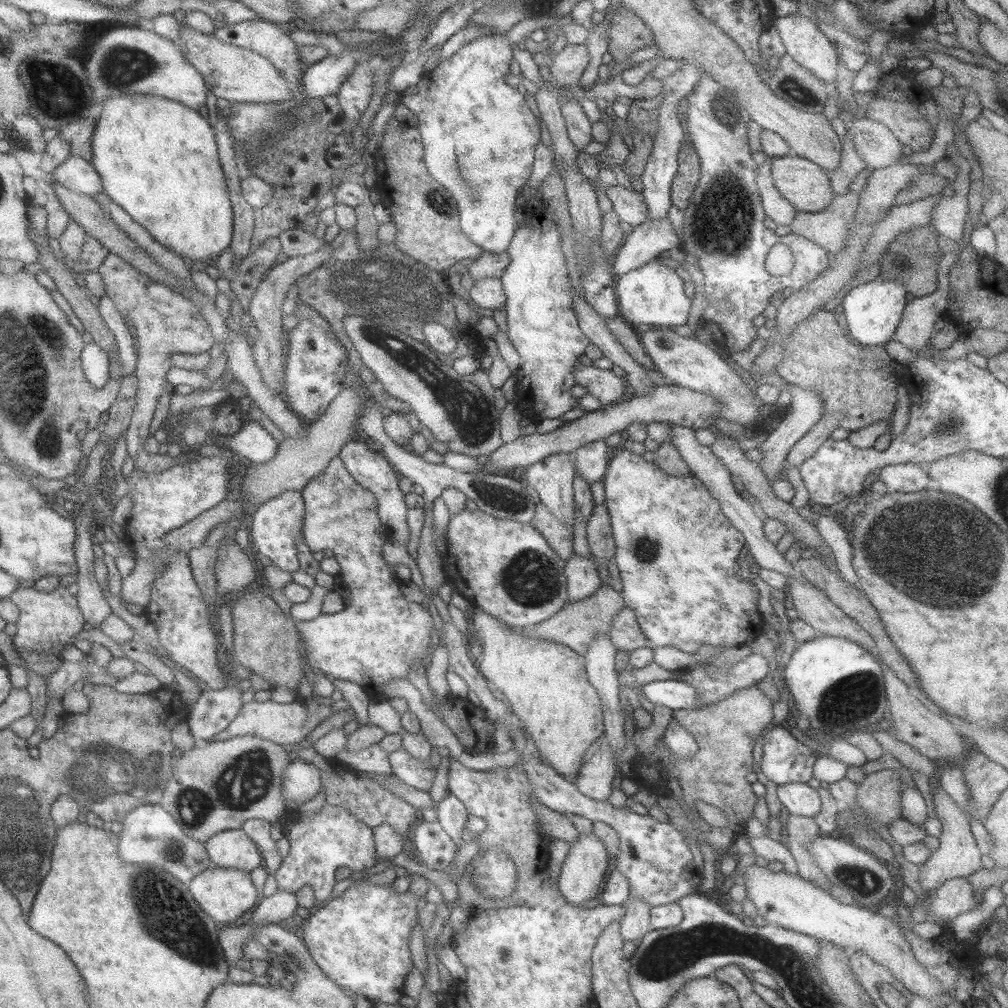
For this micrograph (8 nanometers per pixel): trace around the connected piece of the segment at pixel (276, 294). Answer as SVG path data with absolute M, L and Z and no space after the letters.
M326 245L321 246L320 249L314 253L305 254L304 256L288 257L285 262L275 264L266 278L262 280L262 284L256 288L254 296L251 300L249 314L252 316L257 329L258 337L255 341L251 342L251 349L255 358L256 366L260 371L264 384L273 390L283 395L283 388L285 387L285 357L286 353L283 350L282 337L285 335L286 330L282 325L283 304L286 294L289 292L291 285L296 283L296 280L310 271L316 271L318 268L329 259L333 248Z

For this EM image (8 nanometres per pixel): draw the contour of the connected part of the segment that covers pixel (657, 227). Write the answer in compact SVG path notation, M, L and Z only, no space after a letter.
M668 217L654 219L634 227L627 239L613 256L611 271L614 277L626 275L626 272L641 267L644 263L658 257L664 250L680 247L681 241Z

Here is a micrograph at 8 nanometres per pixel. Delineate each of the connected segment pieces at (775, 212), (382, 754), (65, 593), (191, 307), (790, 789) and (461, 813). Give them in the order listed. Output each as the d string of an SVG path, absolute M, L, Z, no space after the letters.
M770 161L762 163L758 168L758 180L756 180L764 213L777 226L791 227L798 211L774 186L770 166Z
M379 742L371 744L361 751L345 748L337 754L336 760L368 774L392 774L389 753L380 746Z
M59 586L52 592L40 592L35 588L18 588L9 596L20 609L17 621L16 635L13 637L14 647L20 657L31 663L51 663L53 668L64 664L62 650L67 645L74 645L72 638L88 627L83 612L78 606L77 597L68 591L67 587Z
M110 254L98 268L99 274L106 286L106 296L112 298L123 316L132 336L139 344L137 366L134 374L137 376L138 392L135 396L135 405L130 426L125 433L127 451L133 460L133 467L144 472L160 472L173 464L179 464L177 459L163 458L159 454L151 455L145 449L145 442L150 436L150 425L156 412L158 399L164 388L173 390L172 385L164 385L167 373L173 367L173 354L200 354L212 348L215 336L209 327L208 321L198 310L192 300L172 291L172 288L162 283L152 281L150 277L136 270L132 264L126 262L116 254Z
M802 782L778 785L777 795L791 814L815 817L820 812L818 791Z
M449 793L438 803L436 812L437 821L454 841L455 854L458 854L467 842L464 838L464 823L468 818L468 809L459 798Z

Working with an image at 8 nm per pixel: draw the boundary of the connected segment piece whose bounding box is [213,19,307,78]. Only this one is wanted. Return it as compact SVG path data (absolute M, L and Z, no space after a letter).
M262 19L243 20L221 26L213 33L224 42L257 52L267 58L276 70L291 72L297 78L307 67L299 60L299 45L286 35L285 29L279 24Z

